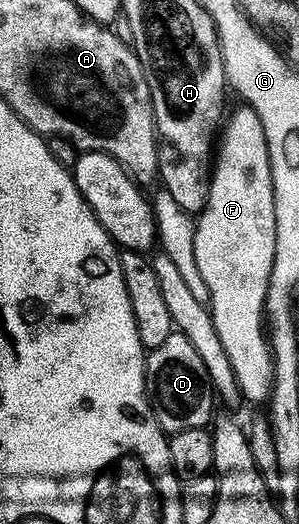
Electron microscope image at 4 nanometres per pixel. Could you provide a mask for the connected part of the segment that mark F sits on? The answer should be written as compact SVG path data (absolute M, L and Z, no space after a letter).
M249 107L241 108L235 111L231 121L229 118L221 126L216 141L206 207L197 214L194 226L196 267L208 285L210 316L214 318L216 335L220 335L220 343L224 343L224 351L232 363L243 398L247 402L266 403L270 400L270 389L274 385L274 357L270 353L268 333L264 328L264 314L276 247L276 203L264 127L260 127L256 111Z

